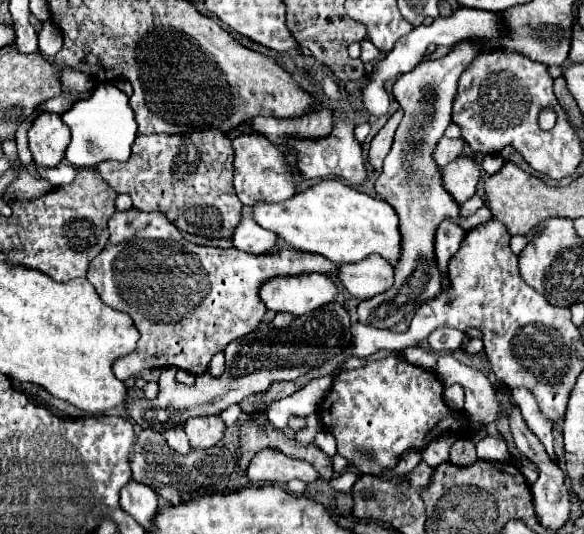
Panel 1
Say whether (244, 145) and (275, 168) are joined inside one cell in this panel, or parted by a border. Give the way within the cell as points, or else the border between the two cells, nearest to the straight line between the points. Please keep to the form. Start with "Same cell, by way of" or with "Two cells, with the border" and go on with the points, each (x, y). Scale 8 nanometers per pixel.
Same cell, by way of (260, 157)

